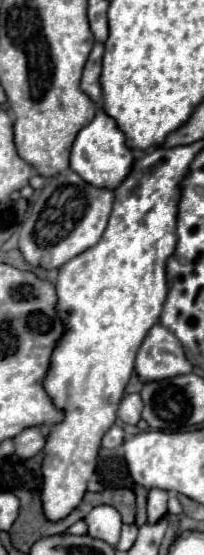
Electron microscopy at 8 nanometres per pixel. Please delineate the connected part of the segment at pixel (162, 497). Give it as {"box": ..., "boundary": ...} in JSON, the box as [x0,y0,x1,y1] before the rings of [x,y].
{"box":[148,489,168,521],"boundary":[[[150,489],[148,493],[148,521],[158,521],[168,513],[166,507],[168,501],[168,491],[162,489]]]}

